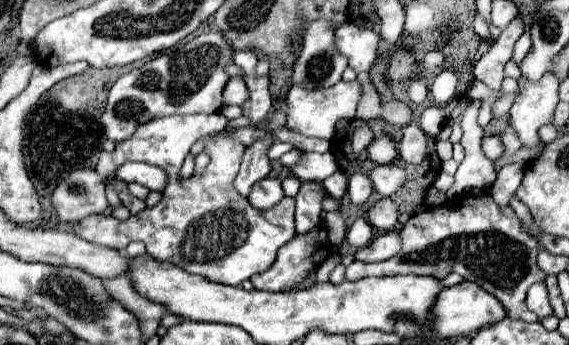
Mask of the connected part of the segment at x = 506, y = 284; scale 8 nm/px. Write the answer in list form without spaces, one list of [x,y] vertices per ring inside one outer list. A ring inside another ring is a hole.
[[[474,193],[456,195],[440,207],[426,207],[422,213],[412,215],[400,229],[402,249],[388,261],[382,263],[358,263],[346,267],[346,279],[358,281],[364,277],[386,277],[386,275],[430,275],[444,279],[456,269],[464,279],[480,285],[494,295],[506,309],[506,315],[522,321],[538,321],[528,311],[524,299],[532,283],[542,281],[546,275],[536,265],[536,241],[520,229],[520,219],[510,207],[498,207],[490,195],[484,199]]]

